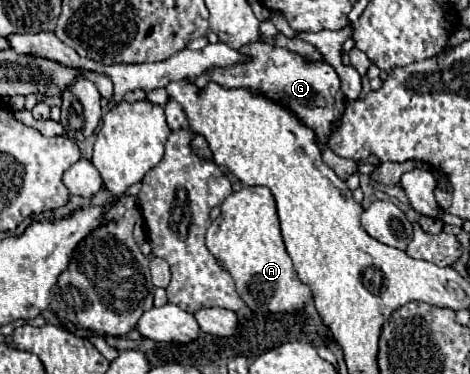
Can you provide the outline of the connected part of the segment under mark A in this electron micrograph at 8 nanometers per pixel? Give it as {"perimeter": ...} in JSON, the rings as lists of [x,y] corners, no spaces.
{"perimeter":[[[242,187],[238,193],[232,193],[222,205],[222,213],[212,221],[212,225],[206,231],[206,247],[210,253],[218,259],[218,263],[234,277],[236,291],[242,297],[242,301],[252,311],[264,311],[264,313],[296,313],[304,309],[304,305],[312,299],[310,287],[304,285],[292,267],[292,259],[286,253],[282,233],[280,233],[280,221],[276,213],[276,203],[268,187]]]}

